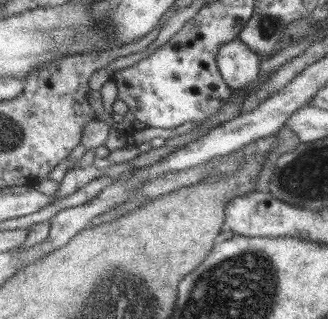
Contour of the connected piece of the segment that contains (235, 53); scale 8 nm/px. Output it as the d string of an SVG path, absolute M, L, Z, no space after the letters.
M237 39L219 47L216 65L230 91L248 86L260 74L258 54Z

